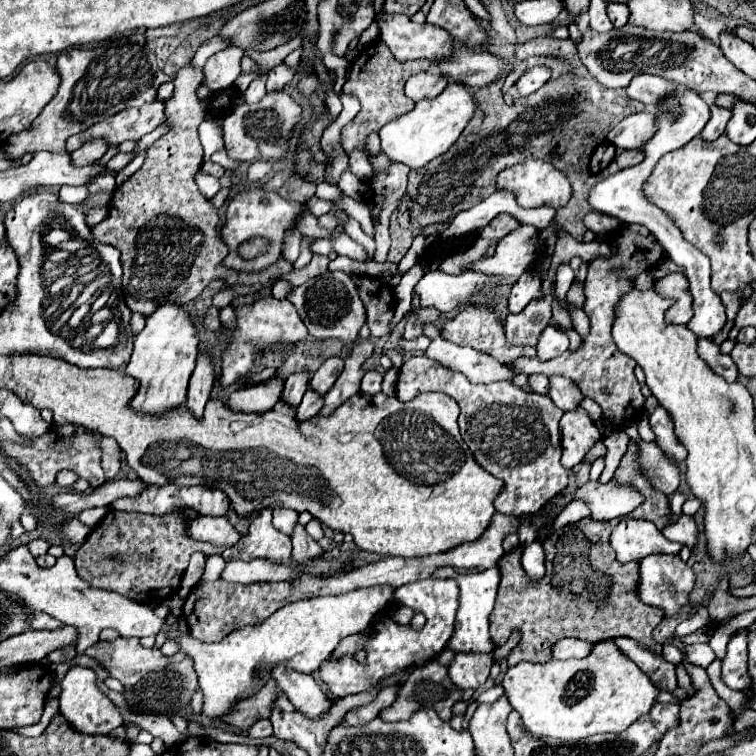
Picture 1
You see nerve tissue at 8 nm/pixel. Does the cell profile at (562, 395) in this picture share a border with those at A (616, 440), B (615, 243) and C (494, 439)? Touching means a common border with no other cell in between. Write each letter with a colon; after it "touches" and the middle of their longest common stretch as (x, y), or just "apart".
A: apart
B: touches (570, 380)
C: touches (555, 404)

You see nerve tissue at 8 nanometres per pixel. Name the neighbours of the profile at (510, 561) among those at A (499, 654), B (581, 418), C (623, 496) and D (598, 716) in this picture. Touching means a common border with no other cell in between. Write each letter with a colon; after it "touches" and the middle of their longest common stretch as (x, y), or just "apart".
A: touches (508, 639)
B: apart
C: touches (602, 520)
D: touches (530, 662)

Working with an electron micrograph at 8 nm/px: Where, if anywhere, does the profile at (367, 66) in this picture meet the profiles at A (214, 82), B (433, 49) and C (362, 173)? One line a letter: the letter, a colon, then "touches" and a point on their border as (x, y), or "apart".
A: apart
B: touches (403, 60)
C: touches (364, 154)

